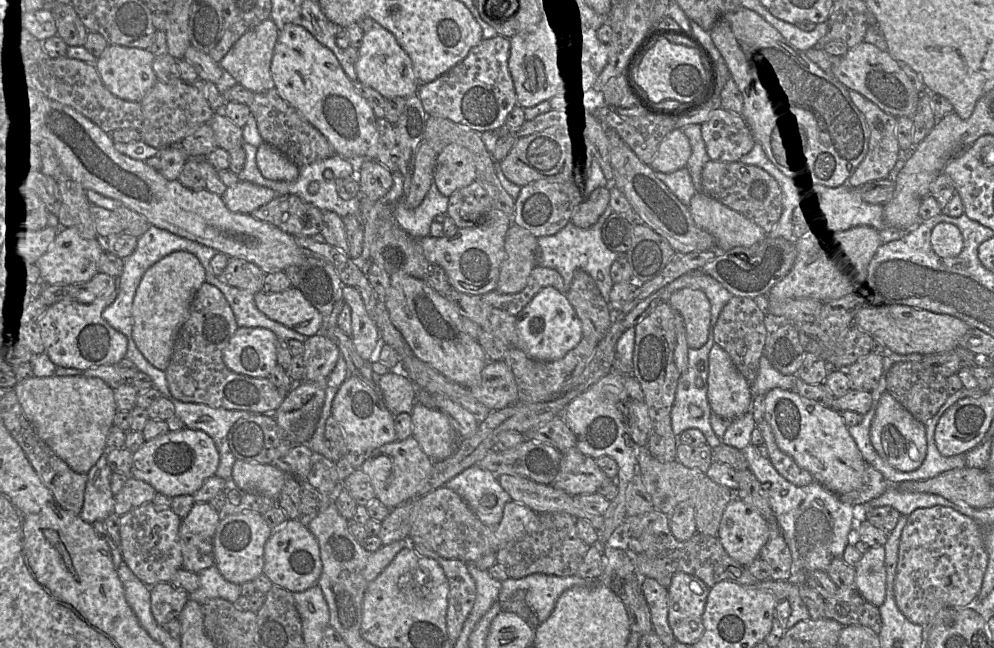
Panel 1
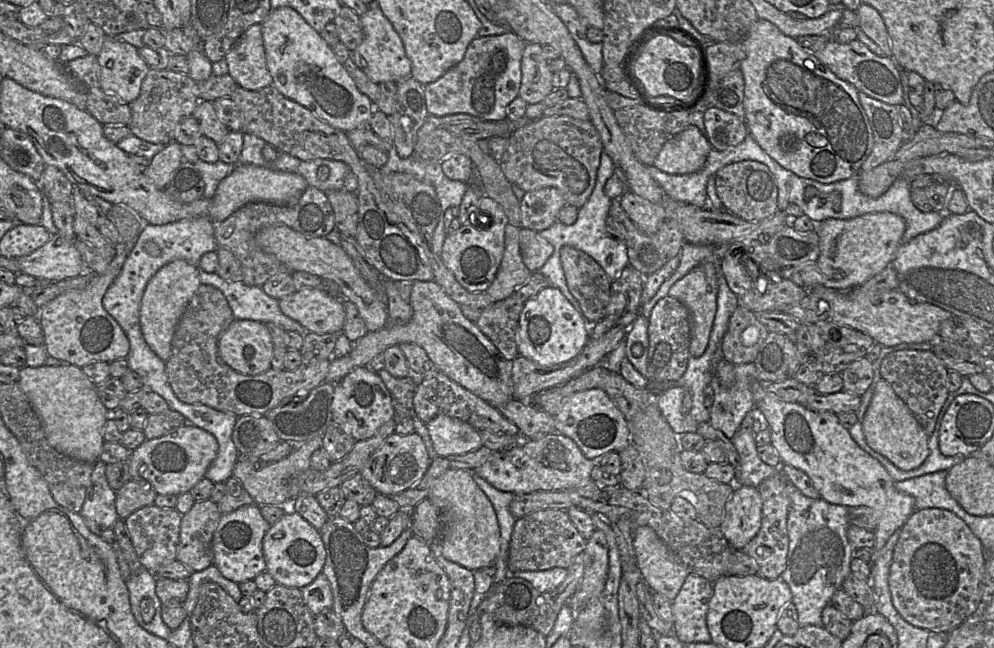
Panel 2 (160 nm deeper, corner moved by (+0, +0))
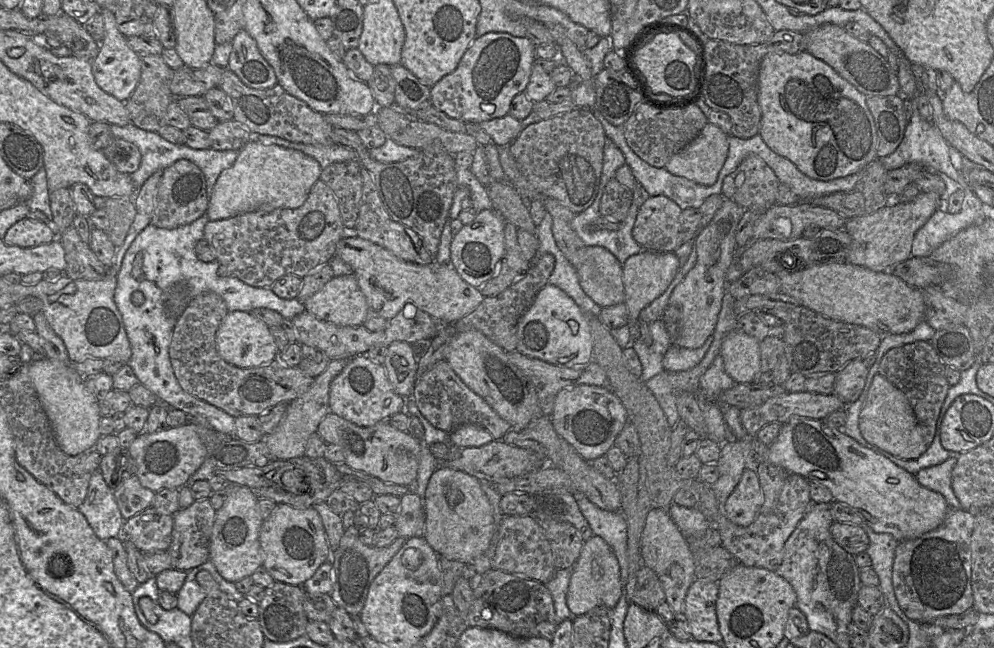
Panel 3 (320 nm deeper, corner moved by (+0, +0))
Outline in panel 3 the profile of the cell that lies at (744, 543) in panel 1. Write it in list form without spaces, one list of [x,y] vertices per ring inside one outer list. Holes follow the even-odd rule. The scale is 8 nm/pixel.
[[[746,468],[740,481],[724,502],[725,515],[736,525],[749,526],[757,517],[763,501],[757,473]]]

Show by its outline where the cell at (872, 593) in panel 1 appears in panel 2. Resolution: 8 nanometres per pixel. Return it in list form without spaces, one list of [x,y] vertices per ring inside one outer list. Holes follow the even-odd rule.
[[[759,379],[754,380],[750,390],[754,407],[760,411],[770,429],[770,443],[781,462],[805,472],[824,500],[847,507],[872,508],[878,515],[872,555],[880,551],[889,537],[901,529],[915,511],[915,499],[895,489],[895,481],[886,469],[855,443],[836,414],[815,412],[801,404],[785,402],[767,392],[766,384]]]

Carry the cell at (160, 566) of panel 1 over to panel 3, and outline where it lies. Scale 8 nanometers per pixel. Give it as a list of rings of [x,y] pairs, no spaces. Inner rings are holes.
[[[149,506],[124,521],[124,539],[129,539],[141,552],[166,551],[172,541],[173,515]]]

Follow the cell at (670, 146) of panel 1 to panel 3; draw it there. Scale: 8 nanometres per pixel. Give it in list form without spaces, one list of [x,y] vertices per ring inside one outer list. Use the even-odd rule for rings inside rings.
[[[707,123],[696,138],[674,154],[665,169],[703,186],[713,185],[728,154],[728,135]]]

